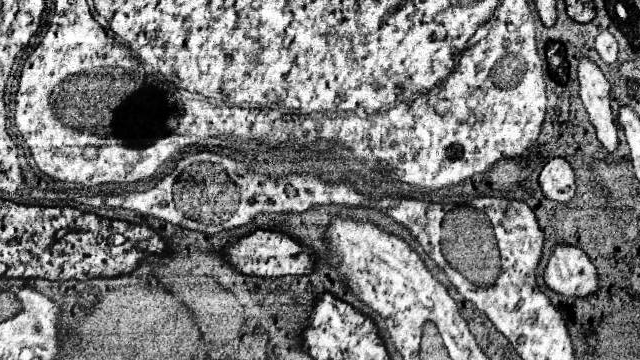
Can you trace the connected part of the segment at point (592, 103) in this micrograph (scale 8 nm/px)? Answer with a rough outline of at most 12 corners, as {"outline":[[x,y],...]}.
{"outline":[[579,58],[579,94],[603,148],[617,150],[611,86],[601,68]]}

